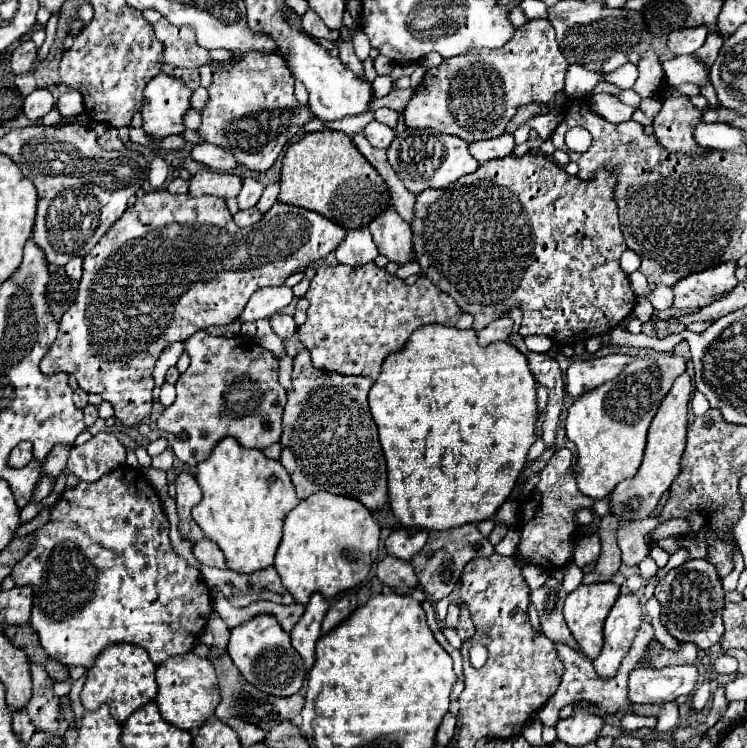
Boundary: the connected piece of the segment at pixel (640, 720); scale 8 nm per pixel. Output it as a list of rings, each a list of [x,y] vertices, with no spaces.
[[[629,713],[621,718],[621,726],[627,732],[648,728],[653,730],[656,726],[657,718],[655,716],[640,716],[639,714]]]

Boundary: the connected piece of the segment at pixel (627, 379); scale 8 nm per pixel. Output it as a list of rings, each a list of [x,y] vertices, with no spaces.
[[[681,356],[637,358],[619,378],[585,392],[573,402],[567,414],[567,438],[577,446],[577,486],[585,496],[593,500],[607,498],[615,484],[637,474],[649,424],[671,384],[683,372],[685,360]]]

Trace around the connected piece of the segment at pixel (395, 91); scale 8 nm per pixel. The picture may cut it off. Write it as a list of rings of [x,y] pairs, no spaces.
[[[393,86],[385,98],[373,98],[369,107],[372,112],[380,107],[393,108],[393,110],[397,110],[397,112],[403,112],[403,108],[405,108],[407,102],[411,100],[411,96],[413,96],[413,90],[411,90],[411,88],[409,88],[409,90],[401,90],[401,88],[395,88],[395,86]]]

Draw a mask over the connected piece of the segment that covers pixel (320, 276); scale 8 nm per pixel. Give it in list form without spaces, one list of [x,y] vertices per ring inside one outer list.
[[[373,262],[365,266],[337,264],[337,266],[317,268],[317,274],[311,280],[311,286],[305,298],[311,302],[311,306],[307,310],[307,322],[299,326],[297,332],[305,348],[311,352],[313,366],[327,372],[341,372],[345,376],[367,376],[373,380],[379,376],[385,356],[391,352],[397,352],[407,342],[413,330],[427,324],[455,326],[455,322],[461,316],[461,310],[457,308],[453,298],[445,296],[423,274],[413,286],[407,286],[403,280],[387,274],[385,268],[377,268]]]

